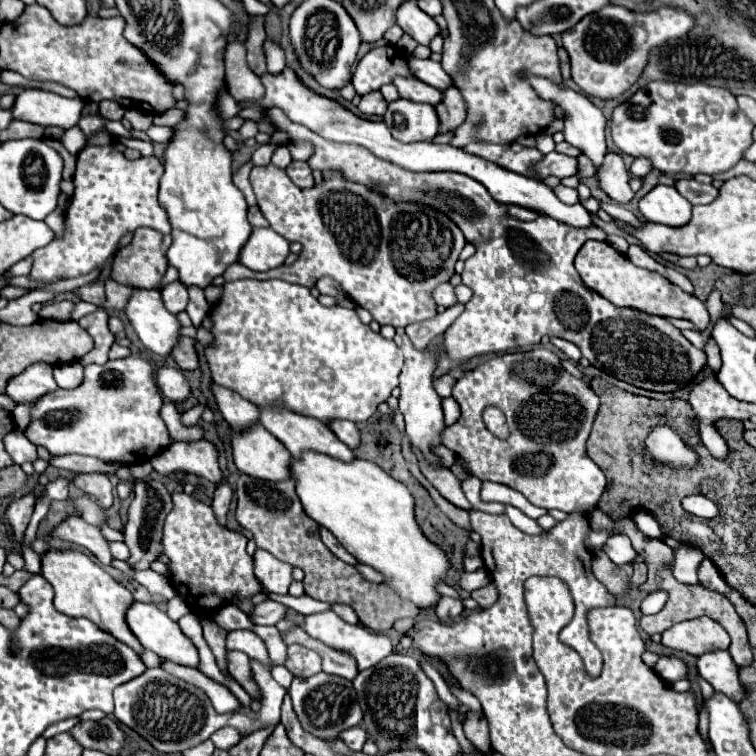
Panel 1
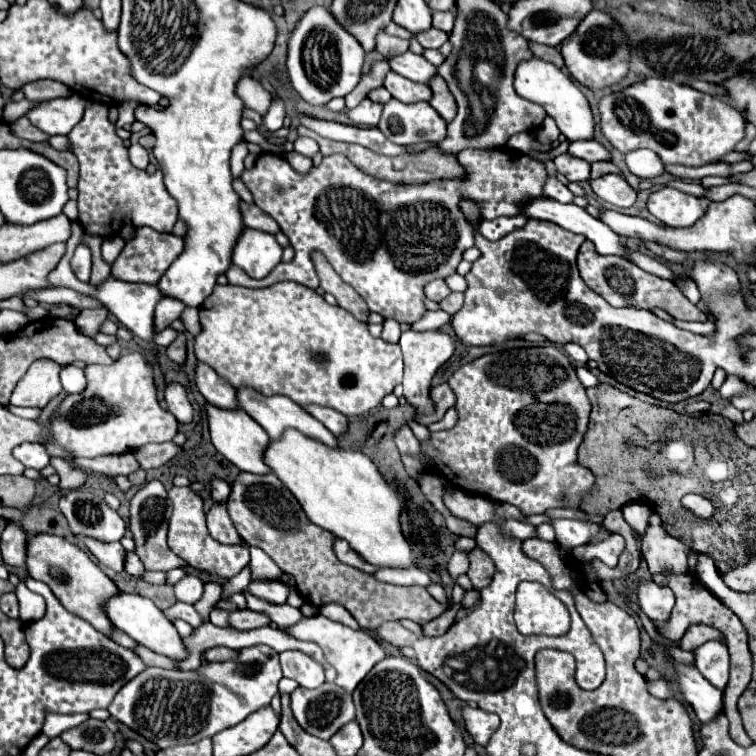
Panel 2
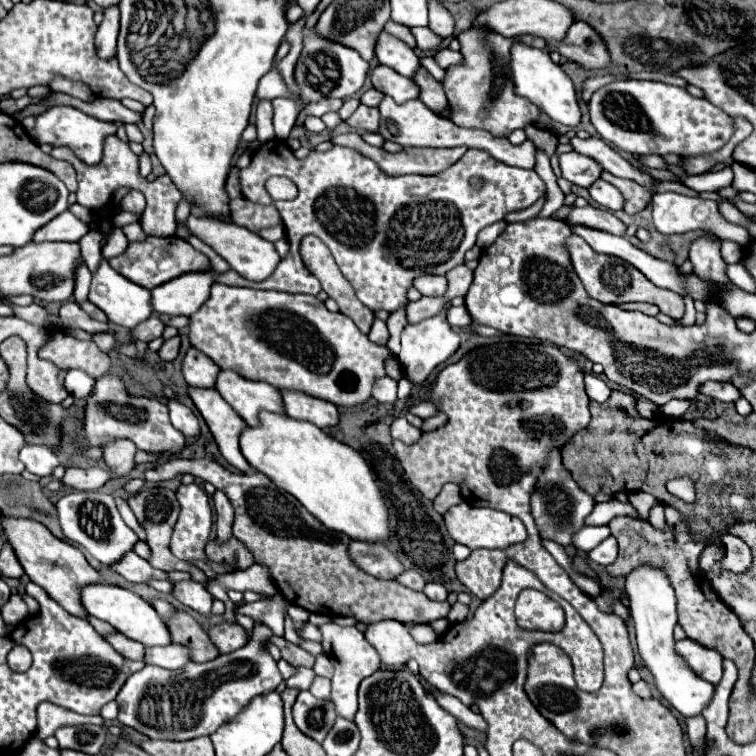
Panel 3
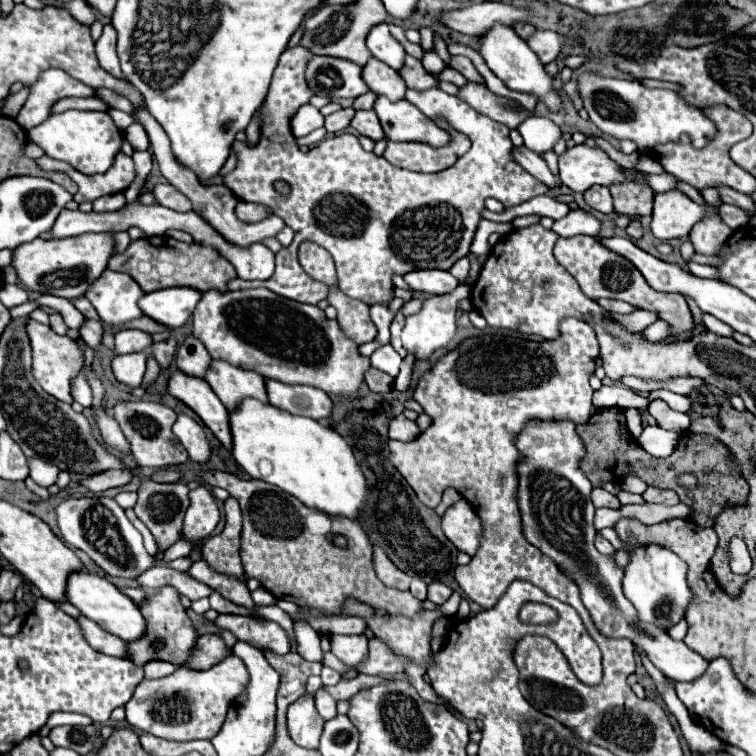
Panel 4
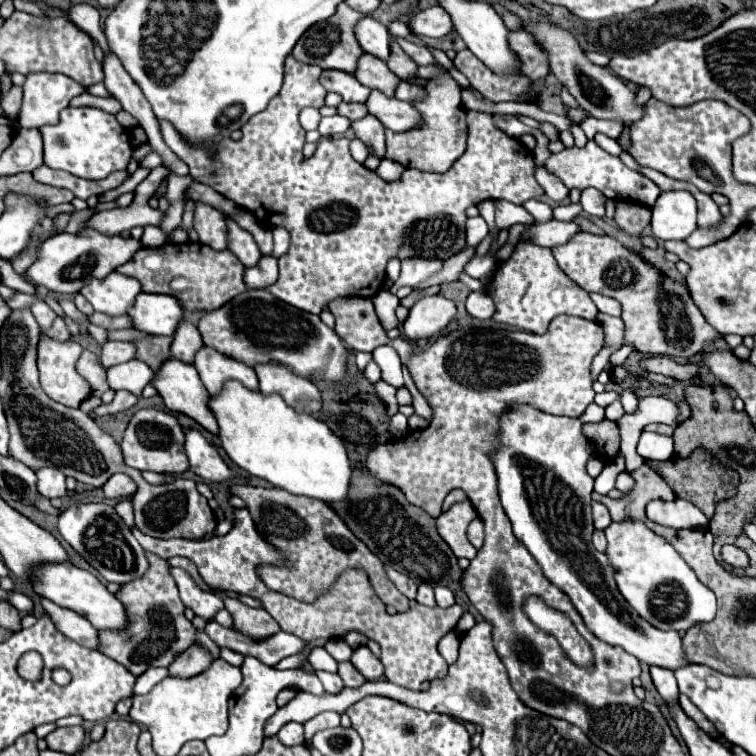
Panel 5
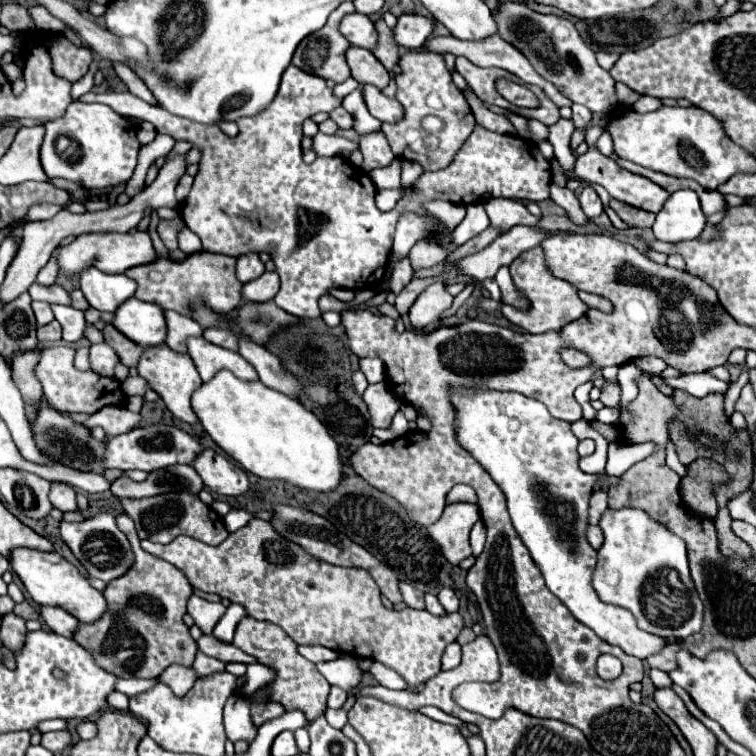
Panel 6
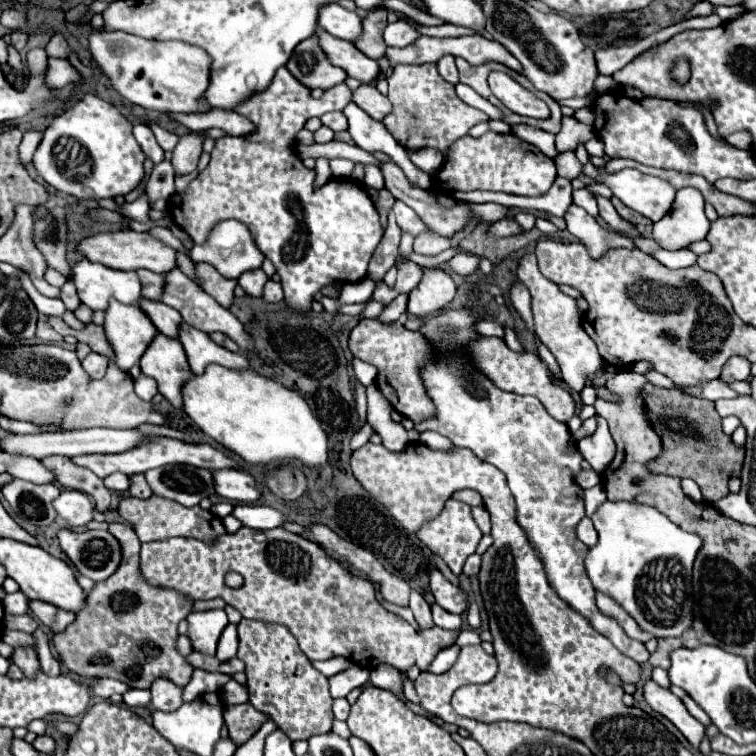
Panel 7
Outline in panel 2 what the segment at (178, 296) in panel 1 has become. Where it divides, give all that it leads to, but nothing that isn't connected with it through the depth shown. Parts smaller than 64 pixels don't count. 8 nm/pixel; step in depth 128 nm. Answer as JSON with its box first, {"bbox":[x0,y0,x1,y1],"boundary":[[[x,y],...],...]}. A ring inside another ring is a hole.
{"bbox":[154,298,186,332],"boundary":[[[162,298],[160,304],[156,306],[156,312],[154,312],[156,332],[162,332],[164,328],[168,328],[168,326],[180,316],[180,312],[182,312],[184,308],[186,308],[186,306],[180,304],[180,302],[174,300],[174,298]]]}

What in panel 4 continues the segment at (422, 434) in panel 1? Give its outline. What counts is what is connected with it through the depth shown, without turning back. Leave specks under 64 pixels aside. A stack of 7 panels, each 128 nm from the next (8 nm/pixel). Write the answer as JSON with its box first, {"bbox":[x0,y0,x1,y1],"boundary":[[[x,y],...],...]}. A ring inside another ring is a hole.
{"bbox":[402,286,470,358],"boundary":[[[458,286],[454,292],[444,296],[428,296],[422,302],[422,308],[418,314],[406,318],[406,326],[402,330],[402,344],[408,352],[412,352],[416,358],[428,358],[434,350],[446,346],[456,332],[456,310],[458,300],[470,296],[470,286]]]}

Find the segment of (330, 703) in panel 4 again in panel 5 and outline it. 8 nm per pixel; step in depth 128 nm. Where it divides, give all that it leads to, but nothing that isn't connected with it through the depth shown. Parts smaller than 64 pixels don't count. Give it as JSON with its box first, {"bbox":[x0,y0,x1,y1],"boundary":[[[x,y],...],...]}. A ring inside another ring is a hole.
{"bbox":[304,712,340,742],"boundary":[[[322,712],[304,724],[304,730],[306,730],[304,738],[306,738],[306,742],[310,742],[314,732],[318,732],[322,728],[334,728],[334,726],[340,726],[340,714],[338,712]]]}

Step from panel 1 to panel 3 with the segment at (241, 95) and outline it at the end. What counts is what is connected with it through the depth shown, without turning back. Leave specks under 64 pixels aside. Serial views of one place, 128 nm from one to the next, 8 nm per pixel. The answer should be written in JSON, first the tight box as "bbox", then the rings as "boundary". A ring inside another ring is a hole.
{"bbox":[256,100,274,142],"boundary":[[[260,100],[256,110],[256,130],[258,130],[258,142],[268,142],[274,138],[272,128],[272,102]]]}

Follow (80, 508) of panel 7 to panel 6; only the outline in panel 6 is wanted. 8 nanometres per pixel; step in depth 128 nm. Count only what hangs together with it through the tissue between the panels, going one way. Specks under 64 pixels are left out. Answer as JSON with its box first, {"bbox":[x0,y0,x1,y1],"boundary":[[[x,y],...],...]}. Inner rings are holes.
{"bbox":[50,482,78,512],"boundary":[[[52,482],[50,502],[52,502],[52,506],[58,508],[60,512],[74,512],[74,510],[78,510],[78,504],[76,504],[76,490],[74,490],[70,484]]]}

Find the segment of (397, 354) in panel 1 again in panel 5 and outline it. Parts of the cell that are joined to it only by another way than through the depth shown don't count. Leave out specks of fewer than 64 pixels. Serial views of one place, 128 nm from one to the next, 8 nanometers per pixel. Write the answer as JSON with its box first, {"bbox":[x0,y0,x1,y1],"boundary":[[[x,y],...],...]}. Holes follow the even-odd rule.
{"bbox":[198,290,346,380],"boundary":[[[246,290],[218,310],[204,312],[198,330],[202,342],[248,366],[276,362],[302,378],[340,380],[346,374],[346,348],[320,316],[276,300],[268,290]]]}

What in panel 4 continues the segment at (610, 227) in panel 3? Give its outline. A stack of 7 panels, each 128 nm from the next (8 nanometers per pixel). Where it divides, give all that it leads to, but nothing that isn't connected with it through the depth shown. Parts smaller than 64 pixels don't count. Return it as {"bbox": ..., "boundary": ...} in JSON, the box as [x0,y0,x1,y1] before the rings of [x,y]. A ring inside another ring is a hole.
{"bbox":[552,210,600,238],"boundary":[[[570,210],[564,218],[556,220],[552,230],[560,236],[560,238],[572,238],[578,234],[588,234],[588,236],[598,236],[600,230],[600,222],[584,212],[584,210]]]}

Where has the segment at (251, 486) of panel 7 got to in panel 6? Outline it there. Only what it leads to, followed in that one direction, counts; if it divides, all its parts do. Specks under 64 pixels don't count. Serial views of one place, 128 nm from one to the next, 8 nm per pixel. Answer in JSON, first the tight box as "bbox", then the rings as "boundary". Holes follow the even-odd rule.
{"bbox":[192,450,250,496],"boundary":[[[202,450],[192,466],[196,468],[196,472],[200,472],[200,478],[204,480],[206,488],[216,494],[240,496],[246,494],[250,488],[246,472],[238,464],[212,450]]]}

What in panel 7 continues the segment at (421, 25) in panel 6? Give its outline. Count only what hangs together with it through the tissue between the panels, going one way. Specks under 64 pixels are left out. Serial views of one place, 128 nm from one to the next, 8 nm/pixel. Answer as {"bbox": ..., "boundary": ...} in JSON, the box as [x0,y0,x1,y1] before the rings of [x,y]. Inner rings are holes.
{"bbox":[382,20,420,48],"boundary":[[[398,20],[398,22],[386,26],[382,38],[384,38],[386,46],[398,46],[398,48],[404,48],[404,46],[416,42],[416,40],[420,38],[420,34],[418,34],[406,20]]]}

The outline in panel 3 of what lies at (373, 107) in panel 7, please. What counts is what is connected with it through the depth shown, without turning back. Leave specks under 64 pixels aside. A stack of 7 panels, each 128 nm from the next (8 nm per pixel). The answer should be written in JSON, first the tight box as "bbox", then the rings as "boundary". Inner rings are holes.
{"bbox":[380,96,536,170],"boundary":[[[384,96],[380,106],[380,134],[386,140],[392,140],[400,146],[432,146],[432,148],[454,148],[454,146],[468,146],[468,148],[480,148],[490,152],[496,160],[508,164],[508,166],[520,166],[520,168],[528,168],[532,170],[536,164],[536,148],[530,140],[526,140],[520,146],[514,146],[508,142],[508,138],[498,138],[492,136],[490,132],[480,132],[480,130],[468,130],[468,128],[460,128],[456,124],[452,124],[448,118],[442,118],[438,114],[434,114],[432,110],[428,110],[418,98],[404,102],[404,104],[396,104],[390,96]]]}

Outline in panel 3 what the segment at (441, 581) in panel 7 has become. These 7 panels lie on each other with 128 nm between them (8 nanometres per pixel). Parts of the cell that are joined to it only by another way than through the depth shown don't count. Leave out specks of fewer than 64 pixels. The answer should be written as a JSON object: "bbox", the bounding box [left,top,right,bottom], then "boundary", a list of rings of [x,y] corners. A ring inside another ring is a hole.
{"bbox":[424,582,448,602],"boundary":[[[430,582],[430,584],[426,584],[426,588],[424,588],[424,594],[426,594],[430,600],[444,602],[444,600],[446,600],[446,596],[448,596],[448,590],[446,590],[442,584]]]}

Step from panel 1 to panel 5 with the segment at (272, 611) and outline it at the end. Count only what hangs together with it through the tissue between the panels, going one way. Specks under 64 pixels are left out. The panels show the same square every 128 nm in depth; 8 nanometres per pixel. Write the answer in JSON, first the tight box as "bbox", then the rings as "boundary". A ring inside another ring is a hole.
{"bbox":[168,646,212,678],"boundary":[[[190,646],[184,654],[176,656],[176,660],[168,666],[168,674],[176,678],[192,678],[204,672],[212,664],[210,654],[200,646]]]}

